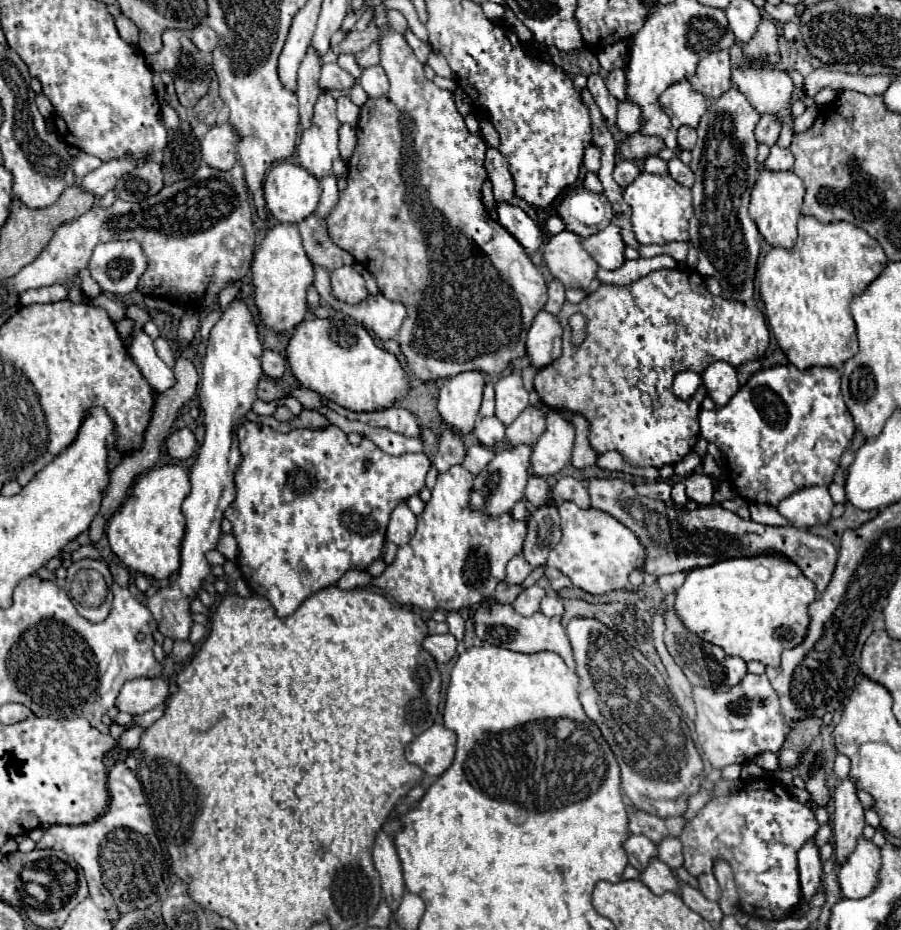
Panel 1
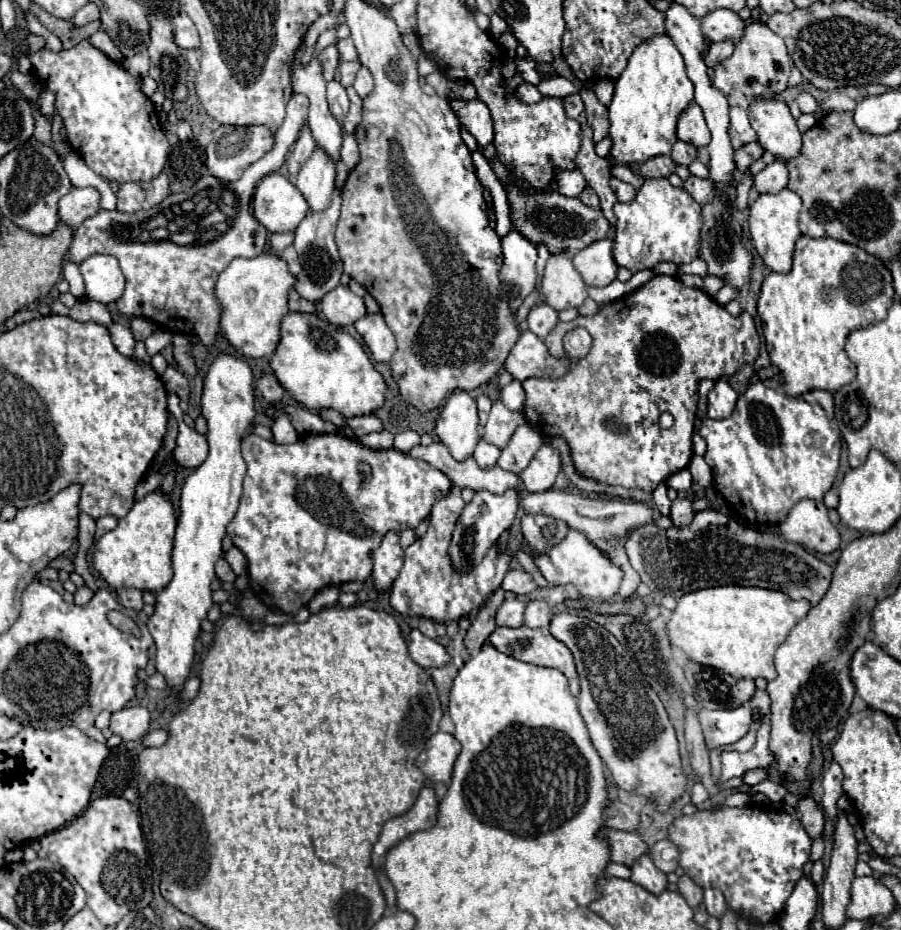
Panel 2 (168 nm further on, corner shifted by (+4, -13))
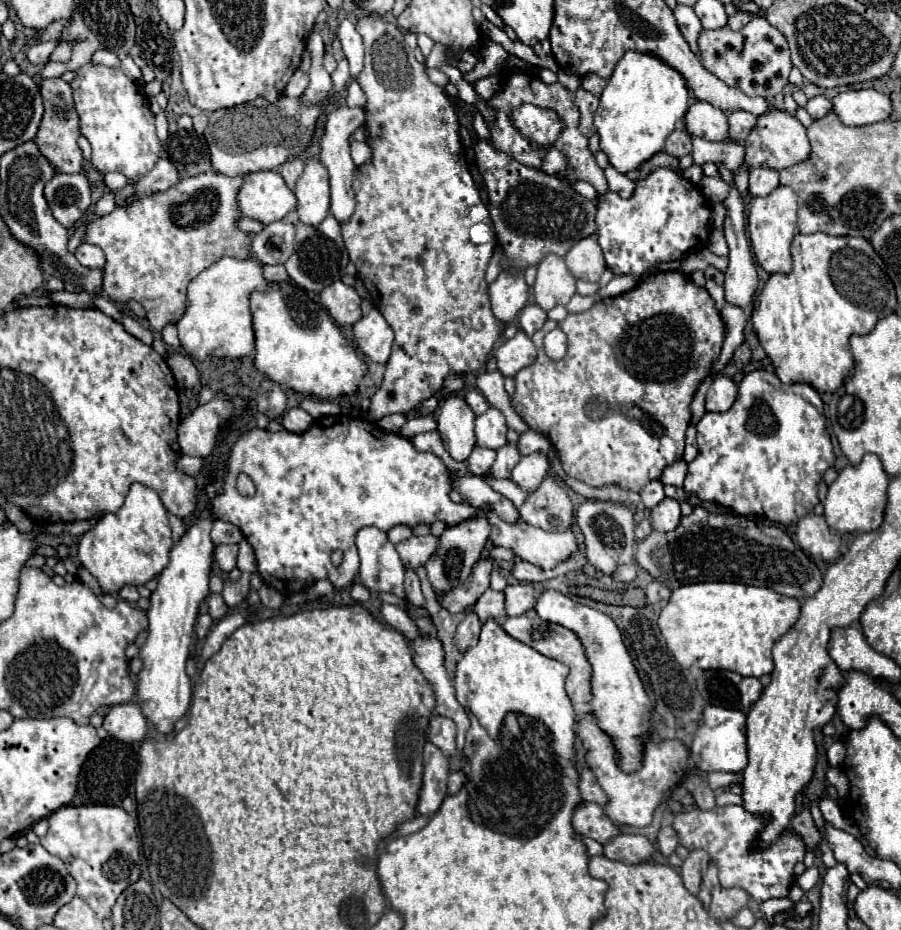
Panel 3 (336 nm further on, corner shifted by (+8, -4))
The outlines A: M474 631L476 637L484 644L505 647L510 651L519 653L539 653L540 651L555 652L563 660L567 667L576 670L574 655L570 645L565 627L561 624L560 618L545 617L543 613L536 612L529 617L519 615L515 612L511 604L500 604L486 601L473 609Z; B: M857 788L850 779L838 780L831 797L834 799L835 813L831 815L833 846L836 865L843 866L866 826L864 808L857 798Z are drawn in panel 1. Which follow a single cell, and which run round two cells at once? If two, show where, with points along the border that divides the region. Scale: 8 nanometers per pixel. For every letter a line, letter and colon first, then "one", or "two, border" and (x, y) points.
A: one
B: one

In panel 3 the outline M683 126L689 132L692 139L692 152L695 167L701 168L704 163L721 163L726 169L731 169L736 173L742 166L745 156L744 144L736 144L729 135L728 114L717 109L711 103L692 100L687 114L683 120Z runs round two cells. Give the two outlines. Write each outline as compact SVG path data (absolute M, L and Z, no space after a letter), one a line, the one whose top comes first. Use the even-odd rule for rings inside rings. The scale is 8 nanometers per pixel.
M692 100L683 126L690 136L701 137L707 141L732 142L729 135L728 114L711 103Z
M691 136L692 152L695 167L701 168L704 163L721 163L726 169L736 173L742 166L745 156L744 144L732 142L707 141L701 137Z

